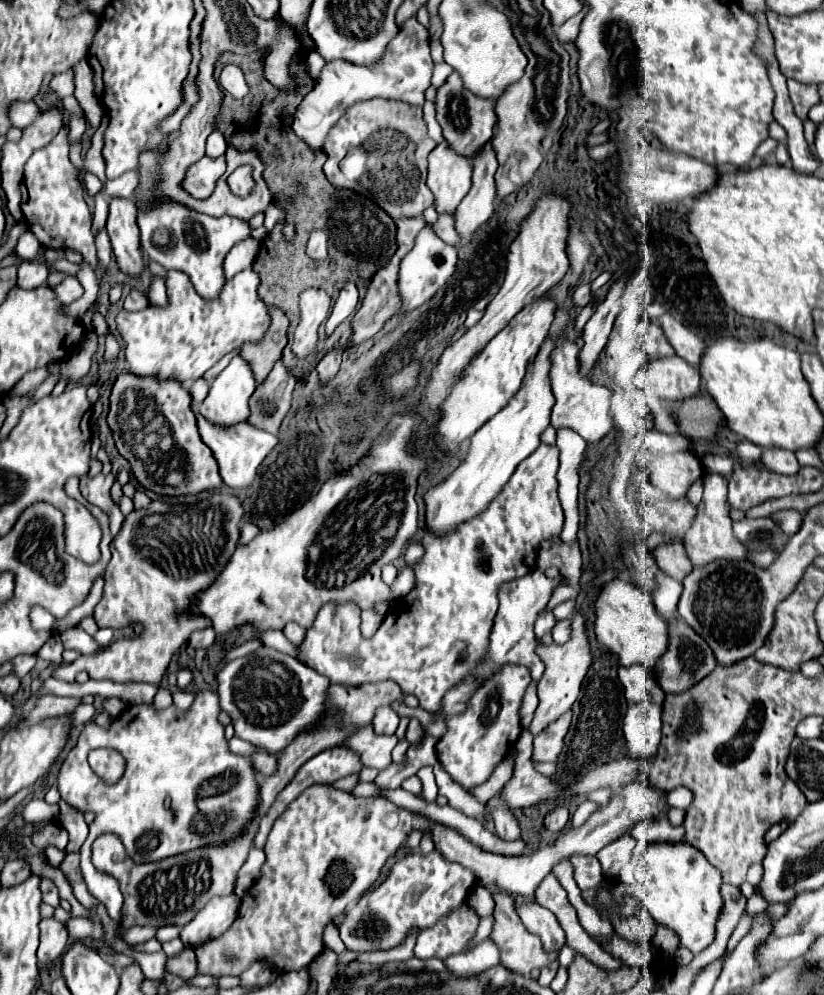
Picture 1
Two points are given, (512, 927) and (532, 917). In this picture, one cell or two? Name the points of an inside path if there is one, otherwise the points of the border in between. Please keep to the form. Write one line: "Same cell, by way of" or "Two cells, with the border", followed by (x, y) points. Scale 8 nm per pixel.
Two cells, with the border (517, 907), (517, 911), (519, 912), (521, 921), (524, 923), (524, 926), (528, 929), (528, 932), (540, 937), (543, 949), (547, 953), (558, 953)

